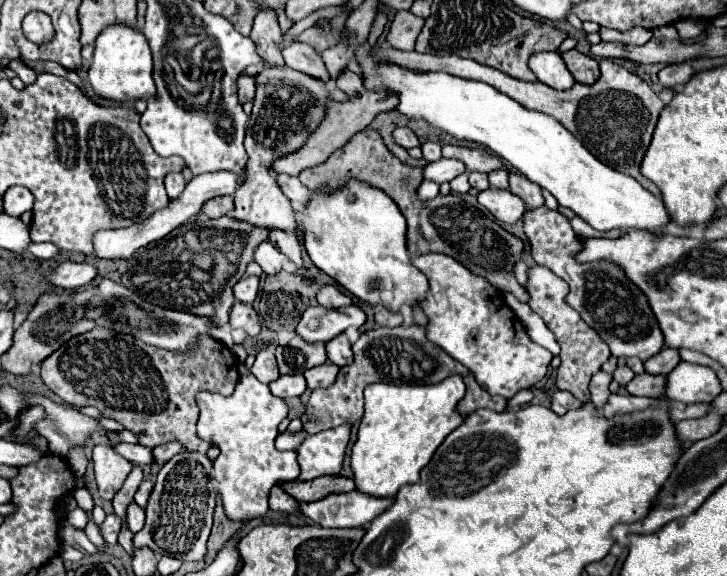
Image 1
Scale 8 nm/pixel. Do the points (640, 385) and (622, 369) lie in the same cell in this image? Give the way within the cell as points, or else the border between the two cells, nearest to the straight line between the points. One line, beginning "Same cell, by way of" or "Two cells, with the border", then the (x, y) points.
Two cells, with the border (622, 389), (636, 375)

